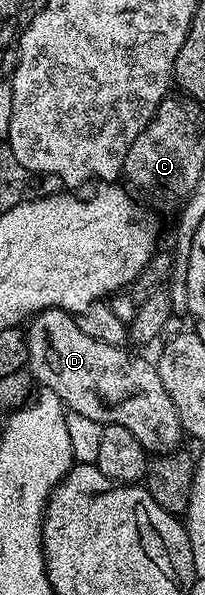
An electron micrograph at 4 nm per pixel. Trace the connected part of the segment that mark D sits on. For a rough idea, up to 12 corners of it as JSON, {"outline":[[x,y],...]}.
{"outline":[[45,309],[29,376],[69,412],[132,431],[150,455],[184,434],[158,367]]}

